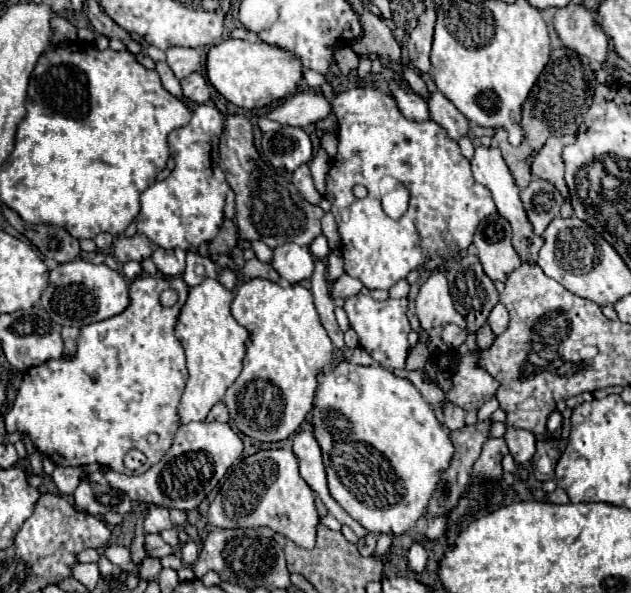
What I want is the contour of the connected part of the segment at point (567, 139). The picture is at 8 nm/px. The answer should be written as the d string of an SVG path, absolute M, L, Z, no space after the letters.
M553 135L544 143L544 147L534 155L530 171L534 177L540 177L548 183L552 183L562 197L568 201L568 189L566 189L566 181L562 177L562 149L568 144L576 142L575 135Z

